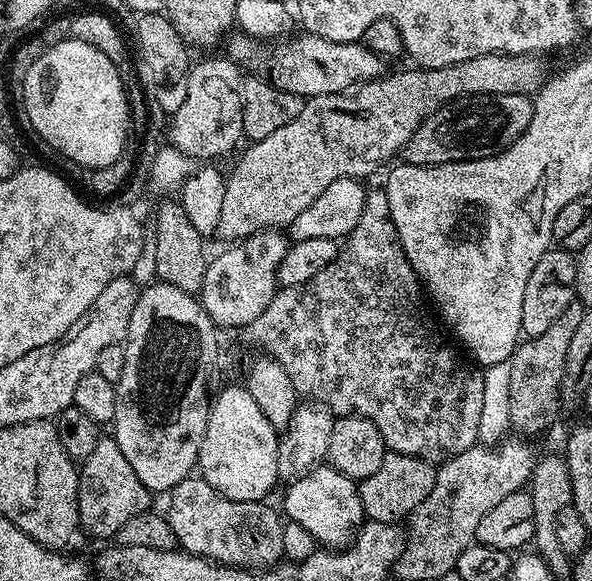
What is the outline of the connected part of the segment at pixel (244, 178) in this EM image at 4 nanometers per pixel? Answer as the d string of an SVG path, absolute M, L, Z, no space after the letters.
M495 51L445 67L396 71L393 75L385 73L379 79L359 83L342 93L311 96L305 102L302 113L298 113L298 117L294 117L290 125L282 125L282 129L270 133L270 137L249 142L248 148L245 146L239 152L241 155L236 168L232 172L229 170L226 175L226 198L222 201L222 213L218 217L215 238L239 241L259 231L287 229L294 217L298 217L298 213L302 213L308 206L314 205L314 201L318 201L318 197L322 197L324 190L334 181L364 181L367 180L367 175L374 174L379 167L387 168L403 152L406 141L414 137L414 129L418 129L418 125L422 125L422 121L426 121L430 113L442 109L447 103L463 101L469 95L518 93L535 96L546 82L544 67L538 60L536 55L501 55Z

